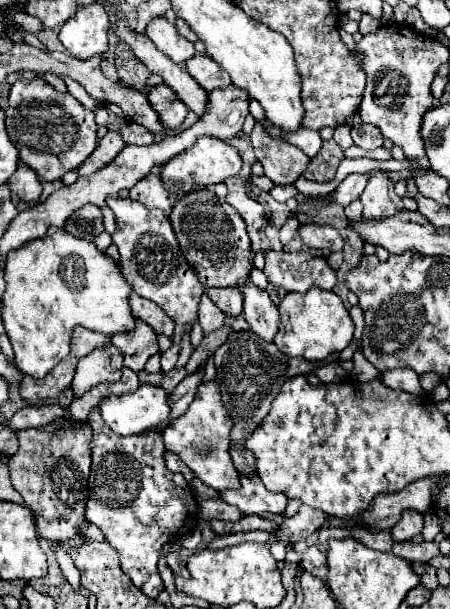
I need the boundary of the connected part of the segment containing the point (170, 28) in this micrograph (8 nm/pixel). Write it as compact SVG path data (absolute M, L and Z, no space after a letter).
M157 17L149 23L145 35L163 51L167 57L171 57L175 63L183 65L187 59L191 59L197 51L193 43L183 39L173 23L169 23L165 17Z

